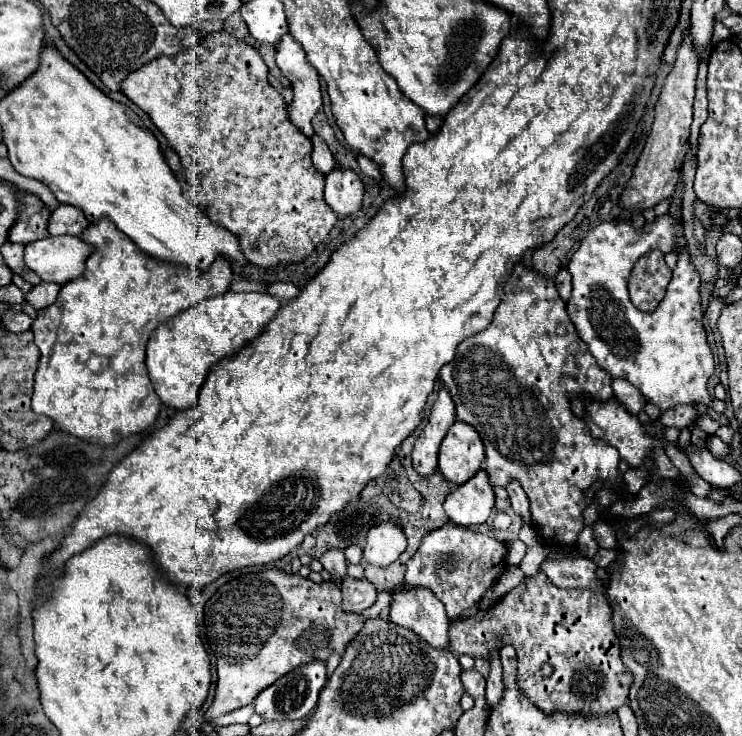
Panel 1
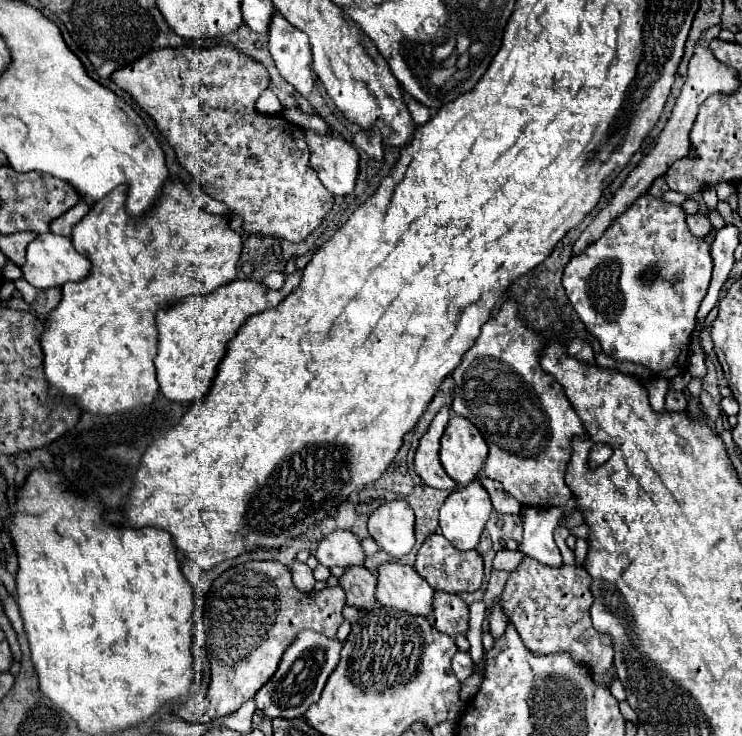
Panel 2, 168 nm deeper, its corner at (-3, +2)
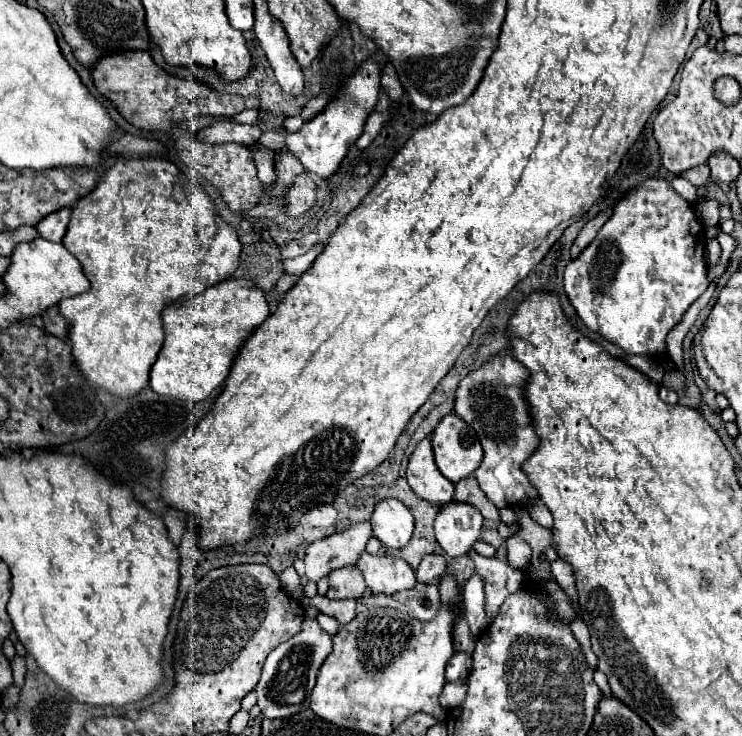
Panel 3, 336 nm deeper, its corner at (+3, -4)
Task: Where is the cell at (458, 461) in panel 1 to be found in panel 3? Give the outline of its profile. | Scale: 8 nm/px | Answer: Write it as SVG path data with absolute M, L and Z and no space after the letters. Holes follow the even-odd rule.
M449 413L433 429L431 445L439 471L453 483L475 473L483 461L483 449L473 427Z

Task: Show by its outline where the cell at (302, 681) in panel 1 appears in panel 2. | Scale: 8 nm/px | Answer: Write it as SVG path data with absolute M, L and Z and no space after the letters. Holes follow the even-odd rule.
M311 629L299 633L299 637L295 637L295 641L285 649L273 677L257 691L255 695L257 709L271 719L273 717L285 717L285 719L301 717L309 709L309 705L313 705L319 699L327 677L339 663L339 653L341 653L341 641L337 637L325 637L323 633L315 633ZM297 659L305 659L305 667L297 675L293 675L291 667Z

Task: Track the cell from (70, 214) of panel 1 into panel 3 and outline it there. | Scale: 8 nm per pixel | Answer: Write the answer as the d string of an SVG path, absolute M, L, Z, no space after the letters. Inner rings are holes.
M63 207L61 211L57 211L53 215L47 215L41 223L37 223L37 233L47 241L57 243L65 237L69 219L71 219L71 207Z

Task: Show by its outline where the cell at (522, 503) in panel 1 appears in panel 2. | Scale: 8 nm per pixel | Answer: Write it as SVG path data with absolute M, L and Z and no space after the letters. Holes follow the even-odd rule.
M575 497L561 507L545 507L537 513L527 511L521 513L523 519L523 543L521 551L545 565L559 567L561 565L561 555L557 553L557 545L553 541L553 529L559 525L563 513L572 511L577 505Z

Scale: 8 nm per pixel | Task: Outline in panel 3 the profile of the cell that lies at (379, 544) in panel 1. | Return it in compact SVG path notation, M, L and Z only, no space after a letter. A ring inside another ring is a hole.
M383 499L375 505L371 527L385 549L403 549L413 535L413 515L397 499Z

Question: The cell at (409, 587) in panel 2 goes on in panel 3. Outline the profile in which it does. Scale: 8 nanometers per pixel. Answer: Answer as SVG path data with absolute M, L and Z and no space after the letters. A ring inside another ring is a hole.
M363 553L357 567L361 569L371 593L393 595L401 589L413 589L413 585L417 585L415 571L399 557Z

